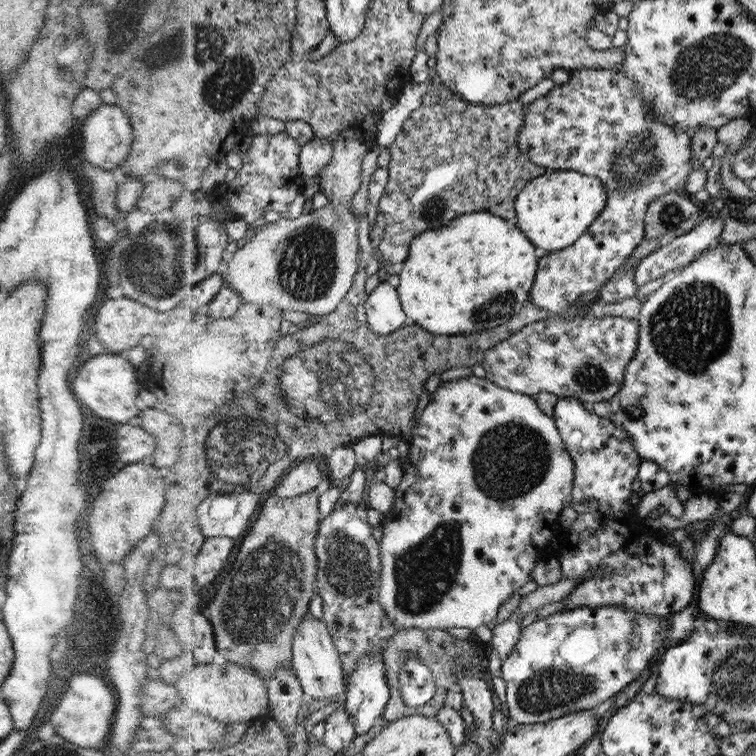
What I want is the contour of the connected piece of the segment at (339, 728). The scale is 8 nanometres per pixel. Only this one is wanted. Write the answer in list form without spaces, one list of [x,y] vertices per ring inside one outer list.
[[[346,703],[344,705],[338,704],[333,708],[334,713],[326,720],[326,734],[323,744],[327,744],[332,753],[336,754],[343,752],[347,746],[350,746],[358,734],[352,715],[347,711]]]

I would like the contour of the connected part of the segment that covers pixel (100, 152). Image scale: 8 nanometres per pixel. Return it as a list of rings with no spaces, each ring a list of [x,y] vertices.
[[[102,103],[93,110],[85,119],[82,126],[82,154],[84,158],[95,167],[114,172],[121,168],[134,140],[134,130],[130,117],[117,104]]]

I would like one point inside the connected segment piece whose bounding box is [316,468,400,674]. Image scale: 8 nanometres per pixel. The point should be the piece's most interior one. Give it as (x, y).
(350, 575)

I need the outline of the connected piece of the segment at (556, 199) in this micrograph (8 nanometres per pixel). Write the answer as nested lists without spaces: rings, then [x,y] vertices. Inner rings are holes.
[[[551,170],[538,178],[516,196],[516,210],[520,212],[520,228],[532,236],[531,243],[543,253],[571,247],[595,222],[607,207],[608,190],[596,176],[576,171]]]

